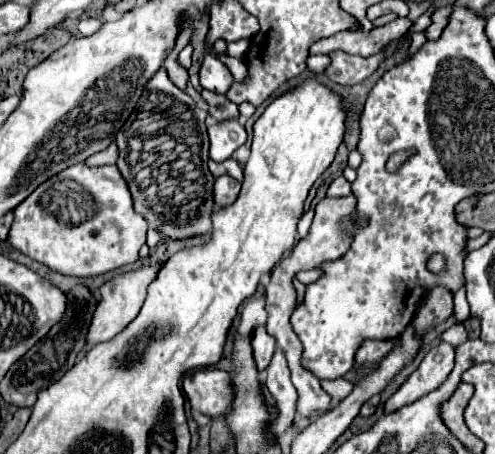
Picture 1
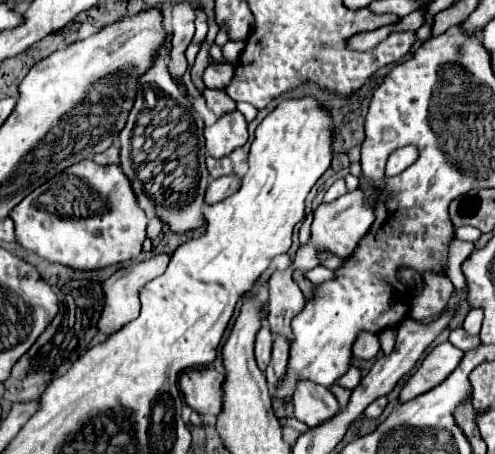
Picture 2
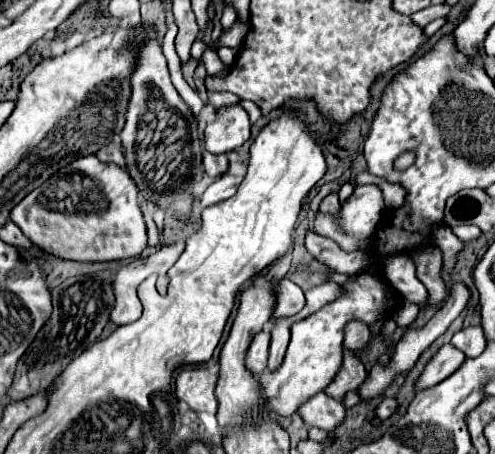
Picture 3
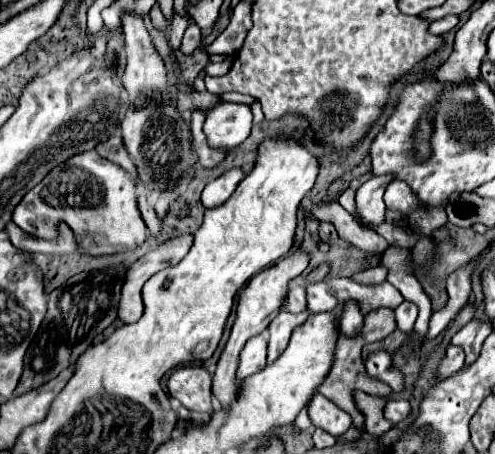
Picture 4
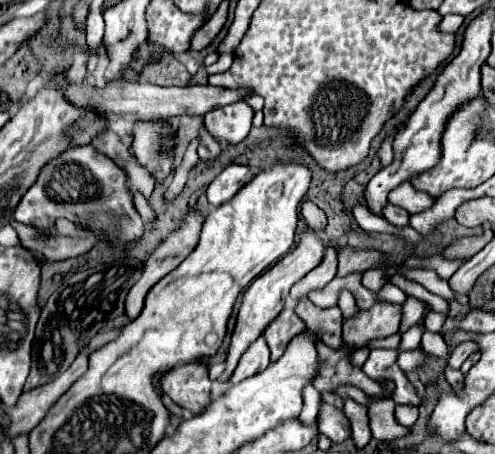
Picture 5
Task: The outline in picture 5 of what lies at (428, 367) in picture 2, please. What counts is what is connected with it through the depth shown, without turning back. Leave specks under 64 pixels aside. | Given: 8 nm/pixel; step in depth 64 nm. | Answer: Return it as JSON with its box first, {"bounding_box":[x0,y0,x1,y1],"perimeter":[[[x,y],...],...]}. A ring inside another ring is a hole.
{"bounding_box":[448,342,478,370],"perimeter":[[[464,342],[464,344],[458,344],[456,348],[452,348],[452,352],[450,352],[450,358],[448,358],[448,366],[452,368],[452,370],[460,370],[460,366],[462,366],[462,362],[470,356],[470,352],[474,352],[478,346],[476,346],[476,342]]]}

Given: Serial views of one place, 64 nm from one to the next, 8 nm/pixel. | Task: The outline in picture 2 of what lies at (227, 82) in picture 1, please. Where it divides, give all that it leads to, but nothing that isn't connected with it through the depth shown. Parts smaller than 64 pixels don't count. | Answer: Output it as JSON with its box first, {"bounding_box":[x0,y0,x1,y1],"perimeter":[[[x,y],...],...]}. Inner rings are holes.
{"bounding_box":[204,64,234,90],"perimeter":[[[208,64],[208,68],[204,70],[204,84],[206,88],[212,88],[212,90],[224,90],[228,86],[228,82],[232,80],[234,76],[234,68],[230,64]]]}

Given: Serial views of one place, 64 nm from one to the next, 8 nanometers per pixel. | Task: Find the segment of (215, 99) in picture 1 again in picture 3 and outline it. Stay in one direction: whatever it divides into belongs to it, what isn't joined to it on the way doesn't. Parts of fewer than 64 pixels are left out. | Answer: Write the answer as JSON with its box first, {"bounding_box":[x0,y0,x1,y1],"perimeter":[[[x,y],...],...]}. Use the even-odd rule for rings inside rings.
{"bounding_box":[208,92,238,110],"perimeter":[[[208,92],[208,104],[214,106],[216,110],[222,108],[222,106],[236,104],[236,102],[238,102],[238,96],[232,96],[228,92]]]}

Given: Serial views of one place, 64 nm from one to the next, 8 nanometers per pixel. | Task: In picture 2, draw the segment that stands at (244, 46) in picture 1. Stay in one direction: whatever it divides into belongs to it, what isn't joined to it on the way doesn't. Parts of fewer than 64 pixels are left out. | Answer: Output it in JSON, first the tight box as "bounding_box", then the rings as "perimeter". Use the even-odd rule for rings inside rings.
{"bounding_box":[222,40,246,60],"perimeter":[[[228,40],[224,44],[224,48],[222,48],[224,58],[226,60],[238,60],[240,58],[240,52],[244,50],[244,46],[246,46],[246,42],[232,42],[232,40]]]}

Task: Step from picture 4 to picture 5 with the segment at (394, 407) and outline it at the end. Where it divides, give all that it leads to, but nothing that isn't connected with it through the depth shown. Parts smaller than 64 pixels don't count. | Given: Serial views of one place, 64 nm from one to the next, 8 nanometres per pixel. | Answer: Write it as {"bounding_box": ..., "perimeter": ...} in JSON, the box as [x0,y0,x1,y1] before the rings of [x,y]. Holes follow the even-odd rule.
{"bounding_box":[394,404,418,426],"perimeter":[[[396,404],[394,416],[402,426],[412,426],[418,418],[418,408],[412,404]]]}

